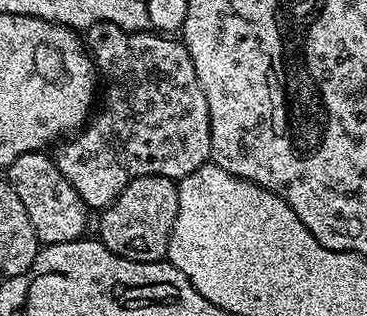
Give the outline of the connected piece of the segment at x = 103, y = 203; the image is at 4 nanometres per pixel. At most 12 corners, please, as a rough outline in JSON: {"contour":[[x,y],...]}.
{"contour":[[86,31],[98,109],[54,150],[101,212],[211,159],[183,41]]}

